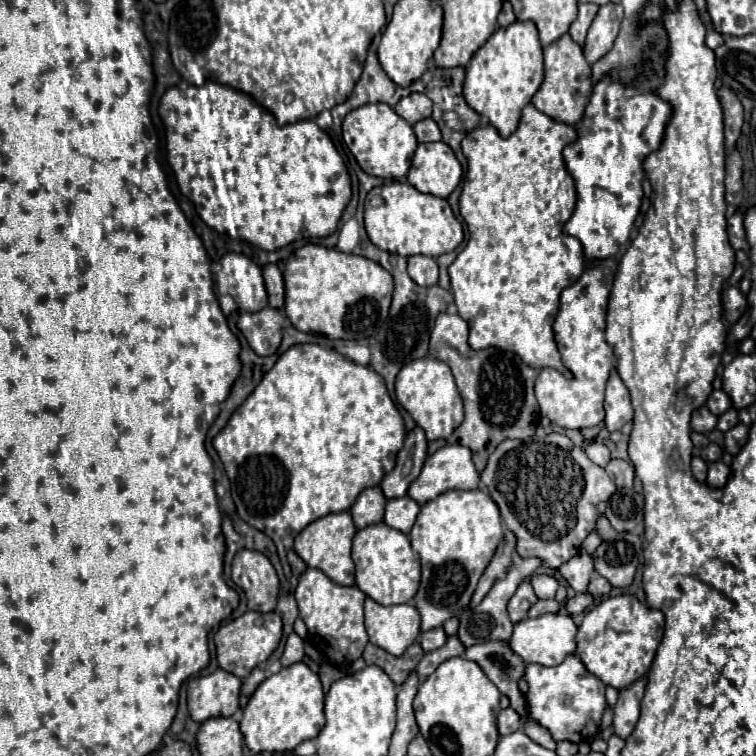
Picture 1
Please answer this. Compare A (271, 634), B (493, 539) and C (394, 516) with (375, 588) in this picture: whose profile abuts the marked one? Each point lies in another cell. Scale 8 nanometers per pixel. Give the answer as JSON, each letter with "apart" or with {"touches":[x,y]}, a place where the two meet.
{"A":"apart","B":{"touches":[420,564]},"C":{"touches":[395,528]}}

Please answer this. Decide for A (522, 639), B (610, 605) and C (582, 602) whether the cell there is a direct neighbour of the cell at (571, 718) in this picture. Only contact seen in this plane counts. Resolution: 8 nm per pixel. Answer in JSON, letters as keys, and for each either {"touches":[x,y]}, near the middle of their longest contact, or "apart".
{"A":{"touches":[553,665]},"B":{"touches":[588,670]},"C":"apart"}

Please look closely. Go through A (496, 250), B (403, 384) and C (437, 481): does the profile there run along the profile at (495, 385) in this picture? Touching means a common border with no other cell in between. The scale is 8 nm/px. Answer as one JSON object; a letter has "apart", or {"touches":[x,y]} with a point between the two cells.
{"A":{"touches":[492,347]},"B":{"touches":[457,388]},"C":{"touches":[471,455]}}

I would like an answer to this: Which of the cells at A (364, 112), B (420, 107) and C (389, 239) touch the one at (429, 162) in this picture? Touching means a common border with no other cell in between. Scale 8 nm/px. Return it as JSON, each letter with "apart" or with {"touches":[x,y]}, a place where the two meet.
{"A":{"touches":[411,162]},"B":"apart","C":{"touches":[424,192]}}

